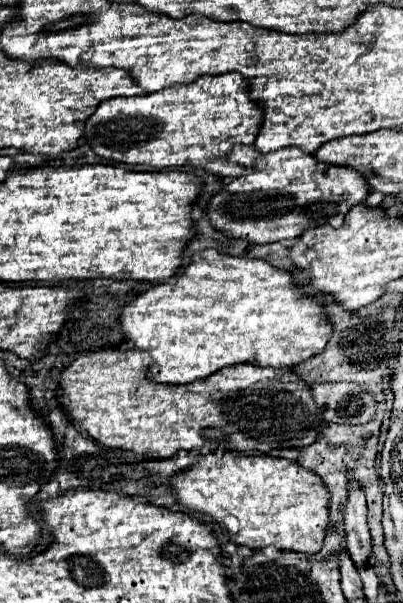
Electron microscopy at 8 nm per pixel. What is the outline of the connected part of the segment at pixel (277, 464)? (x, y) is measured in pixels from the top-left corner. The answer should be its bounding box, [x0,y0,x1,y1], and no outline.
[172,452,330,554]

